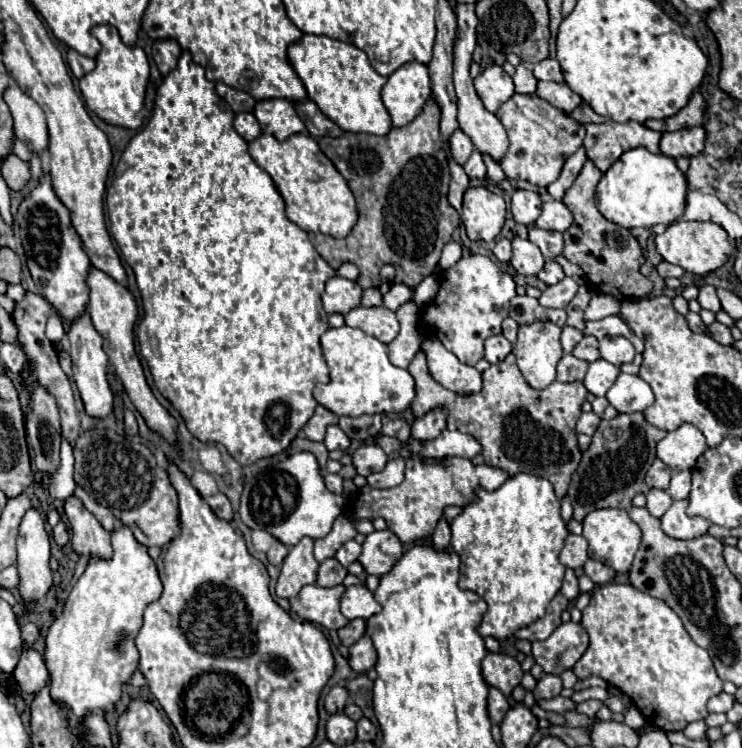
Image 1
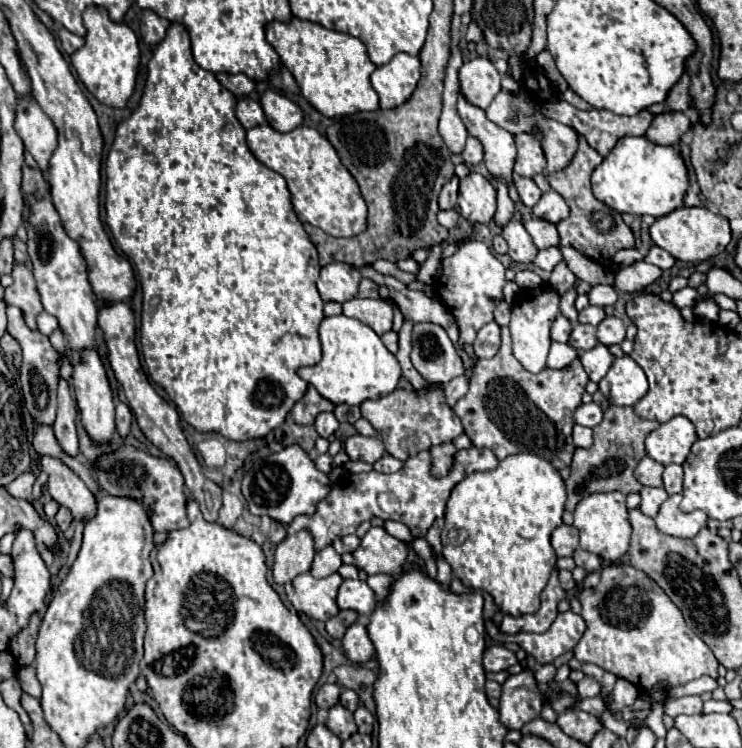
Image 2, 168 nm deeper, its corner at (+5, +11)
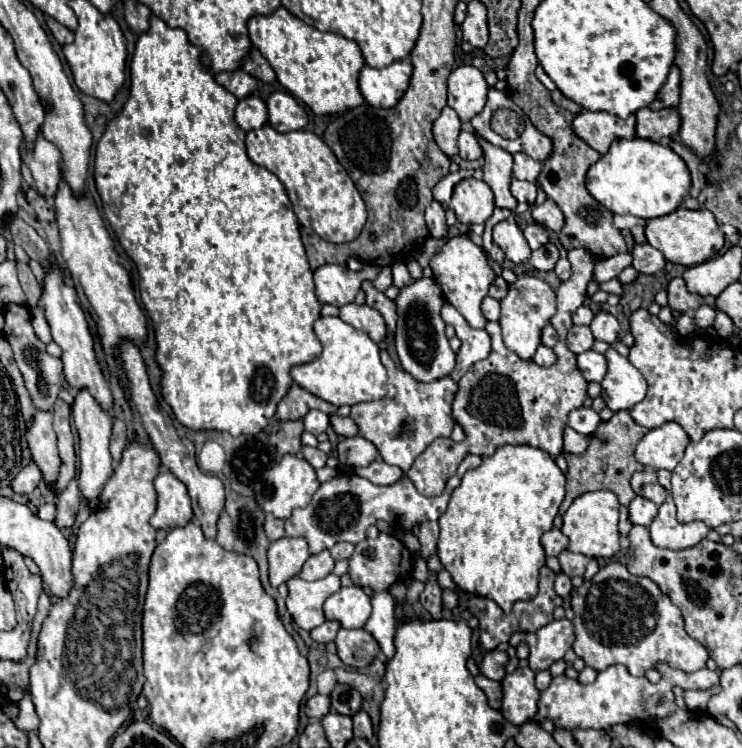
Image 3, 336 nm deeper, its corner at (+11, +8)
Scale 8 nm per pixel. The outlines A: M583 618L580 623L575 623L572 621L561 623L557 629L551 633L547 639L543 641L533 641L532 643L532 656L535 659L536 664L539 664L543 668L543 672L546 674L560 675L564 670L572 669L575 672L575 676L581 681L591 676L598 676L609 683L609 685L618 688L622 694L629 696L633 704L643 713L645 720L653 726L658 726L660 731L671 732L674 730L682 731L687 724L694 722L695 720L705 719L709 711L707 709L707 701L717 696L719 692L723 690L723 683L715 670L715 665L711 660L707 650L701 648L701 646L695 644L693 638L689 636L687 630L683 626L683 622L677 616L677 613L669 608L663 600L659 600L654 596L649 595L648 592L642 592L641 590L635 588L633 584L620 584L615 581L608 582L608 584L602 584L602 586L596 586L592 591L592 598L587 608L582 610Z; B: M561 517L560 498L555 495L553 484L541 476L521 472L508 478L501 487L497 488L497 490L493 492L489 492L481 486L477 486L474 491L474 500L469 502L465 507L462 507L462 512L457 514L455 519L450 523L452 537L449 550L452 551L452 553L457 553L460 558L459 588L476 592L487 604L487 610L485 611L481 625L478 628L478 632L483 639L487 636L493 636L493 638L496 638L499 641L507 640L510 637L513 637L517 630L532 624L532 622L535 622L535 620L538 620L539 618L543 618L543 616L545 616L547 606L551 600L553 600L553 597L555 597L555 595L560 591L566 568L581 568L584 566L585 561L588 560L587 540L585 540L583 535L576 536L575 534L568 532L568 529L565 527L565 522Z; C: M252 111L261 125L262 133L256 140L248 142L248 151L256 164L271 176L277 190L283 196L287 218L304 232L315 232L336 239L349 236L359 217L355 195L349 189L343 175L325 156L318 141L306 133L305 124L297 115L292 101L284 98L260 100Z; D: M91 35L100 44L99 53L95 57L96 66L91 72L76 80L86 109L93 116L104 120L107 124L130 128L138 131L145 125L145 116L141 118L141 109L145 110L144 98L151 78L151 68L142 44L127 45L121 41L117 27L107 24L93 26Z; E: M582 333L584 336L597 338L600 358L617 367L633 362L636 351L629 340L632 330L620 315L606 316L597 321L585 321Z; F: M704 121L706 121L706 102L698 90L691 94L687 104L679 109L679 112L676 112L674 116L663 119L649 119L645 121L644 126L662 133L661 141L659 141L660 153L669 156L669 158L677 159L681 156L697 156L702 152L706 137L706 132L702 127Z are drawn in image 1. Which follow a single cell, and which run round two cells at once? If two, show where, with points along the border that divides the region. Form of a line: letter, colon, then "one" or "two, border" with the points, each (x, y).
A: two, border (580, 623), (588, 635), (588, 646), (572, 668)
B: two, border (570, 533), (564, 539), (557, 556), (566, 567)
C: two, border (305, 132), (293, 133), (282, 140), (270, 133), (262, 133)
D: one
E: two, border (628, 339), (623, 335), (607, 335), (598, 341)
F: two, border (701, 126), (681, 127), (677, 130), (664, 131), (662, 133)

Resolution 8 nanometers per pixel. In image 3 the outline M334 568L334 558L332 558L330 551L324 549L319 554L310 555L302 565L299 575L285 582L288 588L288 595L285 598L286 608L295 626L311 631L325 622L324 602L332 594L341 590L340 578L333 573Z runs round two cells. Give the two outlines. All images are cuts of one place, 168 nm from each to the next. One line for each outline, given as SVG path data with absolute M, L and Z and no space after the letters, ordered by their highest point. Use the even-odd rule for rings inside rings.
M322 550L319 554L310 555L308 560L302 565L299 573L302 580L313 581L325 578L328 574L333 573L335 561L328 550Z
M335 573L320 580L302 580L299 575L285 582L288 588L286 608L295 626L311 631L325 622L324 602L341 590Z

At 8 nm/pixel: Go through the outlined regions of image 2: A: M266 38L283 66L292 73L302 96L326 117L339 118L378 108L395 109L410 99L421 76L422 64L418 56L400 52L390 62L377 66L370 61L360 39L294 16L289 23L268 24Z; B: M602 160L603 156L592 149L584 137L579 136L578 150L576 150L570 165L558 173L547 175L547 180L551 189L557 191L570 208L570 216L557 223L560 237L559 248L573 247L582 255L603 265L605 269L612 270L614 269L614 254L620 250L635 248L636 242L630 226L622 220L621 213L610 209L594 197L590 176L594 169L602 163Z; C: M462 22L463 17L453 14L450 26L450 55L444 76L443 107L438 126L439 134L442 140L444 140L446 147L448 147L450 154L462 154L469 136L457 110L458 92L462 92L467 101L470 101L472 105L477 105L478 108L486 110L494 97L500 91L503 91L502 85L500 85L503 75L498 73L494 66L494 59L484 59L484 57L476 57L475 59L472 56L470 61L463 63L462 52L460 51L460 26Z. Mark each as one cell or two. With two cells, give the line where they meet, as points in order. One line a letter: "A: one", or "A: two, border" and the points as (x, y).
A: two, border (376, 65), (369, 76), (369, 80), (377, 95), (380, 107)
B: one
C: two, border (463, 63), (458, 70), (458, 87), (460, 90)

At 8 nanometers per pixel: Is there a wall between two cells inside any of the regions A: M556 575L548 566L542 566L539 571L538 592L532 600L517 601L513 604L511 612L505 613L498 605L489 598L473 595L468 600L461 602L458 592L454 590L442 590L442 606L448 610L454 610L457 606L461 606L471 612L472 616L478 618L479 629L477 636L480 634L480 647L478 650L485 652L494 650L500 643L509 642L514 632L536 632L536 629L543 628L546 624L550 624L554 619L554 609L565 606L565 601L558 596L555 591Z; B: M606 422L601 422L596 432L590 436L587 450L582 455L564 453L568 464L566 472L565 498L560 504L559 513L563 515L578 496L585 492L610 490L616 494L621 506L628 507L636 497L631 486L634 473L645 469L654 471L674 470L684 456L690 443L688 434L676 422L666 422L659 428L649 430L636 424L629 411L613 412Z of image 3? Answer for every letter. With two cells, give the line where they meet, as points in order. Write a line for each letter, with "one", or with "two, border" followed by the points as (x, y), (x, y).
A: one
B: two, border (649, 431), (637, 442), (633, 452), (634, 457), (645, 468)

